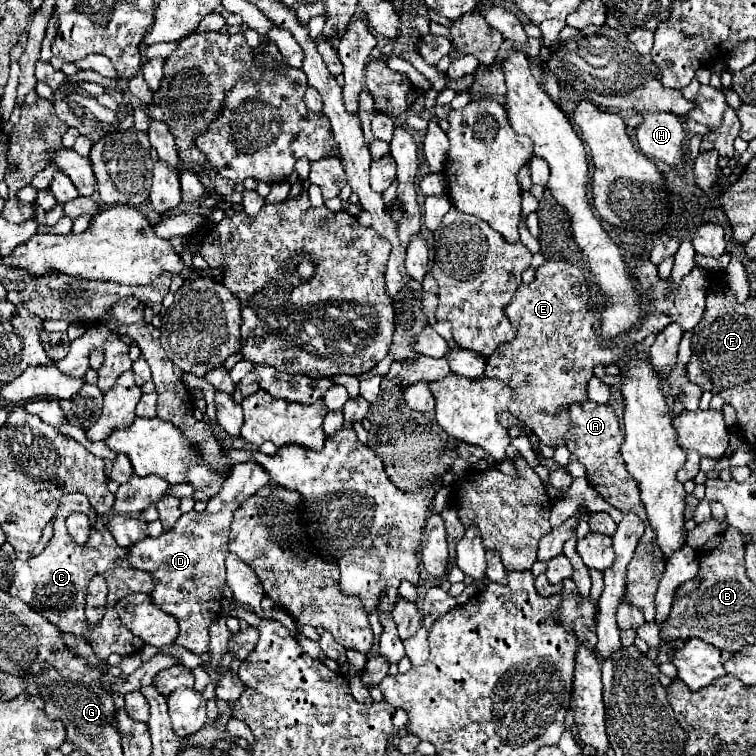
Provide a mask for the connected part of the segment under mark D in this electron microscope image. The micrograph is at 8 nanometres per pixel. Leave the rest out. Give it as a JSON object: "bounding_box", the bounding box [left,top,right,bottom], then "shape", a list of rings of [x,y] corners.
{"bounding_box":[129,460,269,654],"shape":[[[249,460],[243,464],[235,464],[231,470],[231,476],[223,482],[223,488],[217,496],[213,496],[207,502],[205,512],[187,512],[179,518],[179,522],[169,530],[163,532],[159,538],[145,538],[137,544],[133,544],[133,548],[129,550],[129,562],[135,568],[147,570],[155,576],[157,586],[151,592],[153,602],[165,610],[167,614],[175,616],[179,622],[179,636],[177,636],[177,644],[185,646],[187,650],[191,650],[193,654],[203,654],[209,648],[209,626],[213,620],[217,620],[217,616],[221,616],[221,606],[223,606],[223,590],[225,590],[225,558],[227,558],[227,536],[229,536],[229,526],[231,526],[231,516],[233,512],[239,508],[239,504],[249,498],[251,492],[263,488],[269,482],[269,472],[265,472],[265,468],[261,468],[257,462]]]}

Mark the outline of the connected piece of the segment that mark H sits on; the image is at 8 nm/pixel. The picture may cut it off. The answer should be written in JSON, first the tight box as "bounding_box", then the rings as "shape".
{"bounding_box":[635,112,687,166],"shape":[[[641,112],[641,118],[643,122],[635,128],[641,152],[669,166],[685,164],[687,134],[683,130],[683,120],[669,112]]]}

